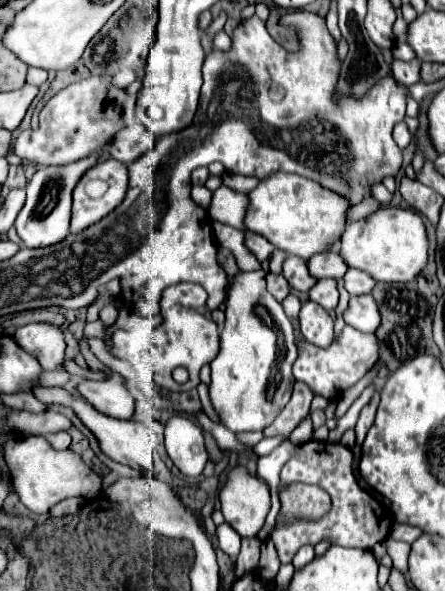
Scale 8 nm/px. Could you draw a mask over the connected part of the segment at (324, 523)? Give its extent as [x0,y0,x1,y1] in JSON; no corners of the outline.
[271,441,389,563]

